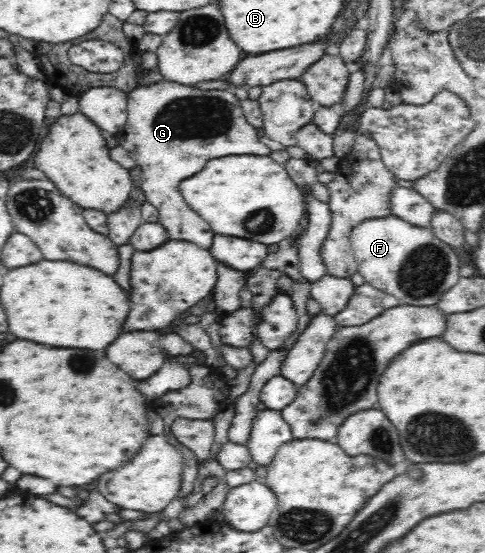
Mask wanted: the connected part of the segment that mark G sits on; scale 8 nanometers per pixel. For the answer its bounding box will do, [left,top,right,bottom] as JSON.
[119,81,270,199]

